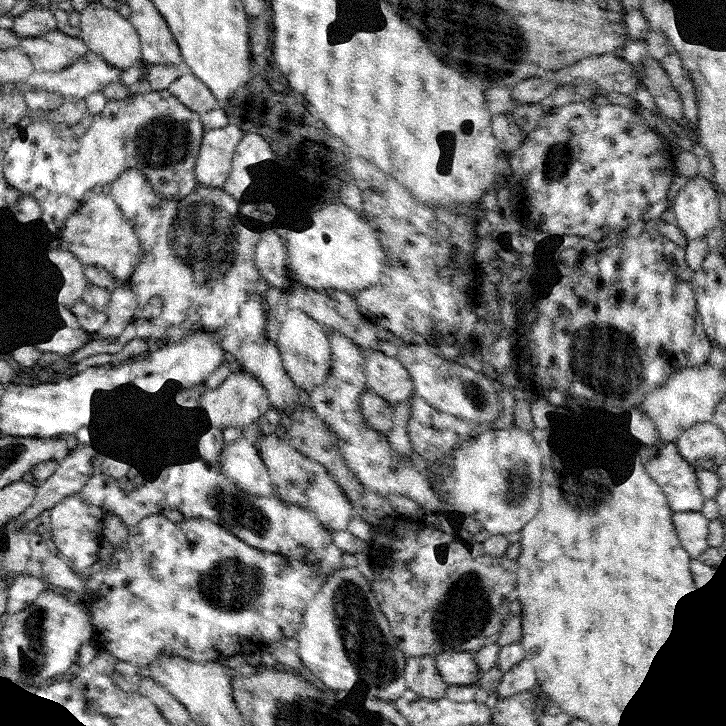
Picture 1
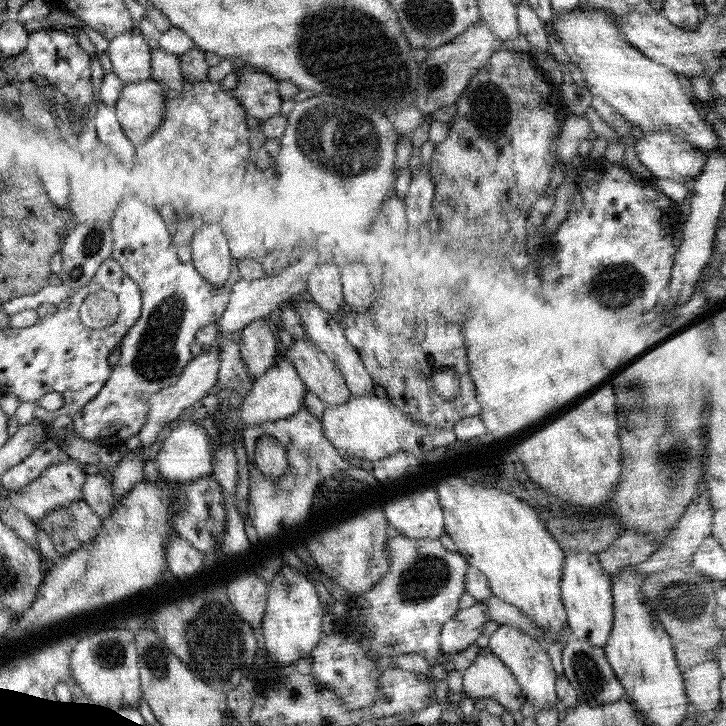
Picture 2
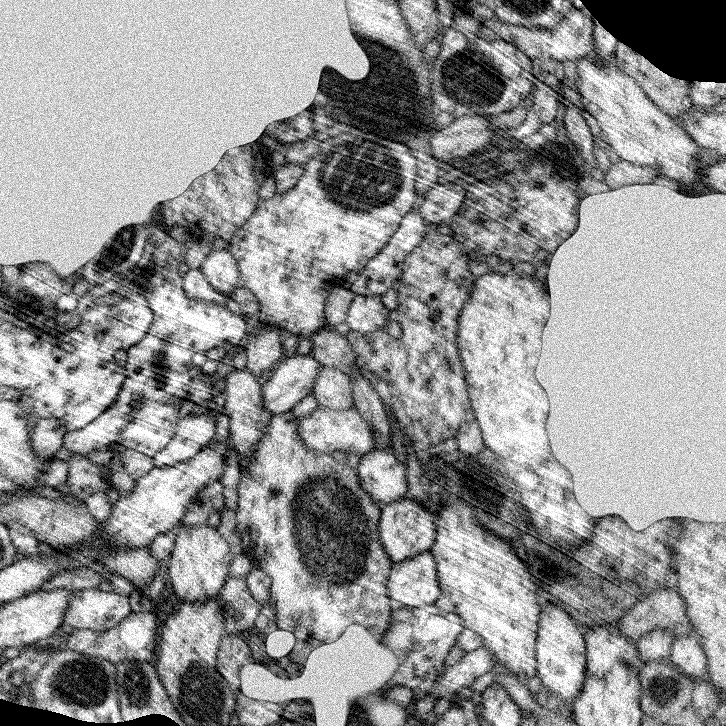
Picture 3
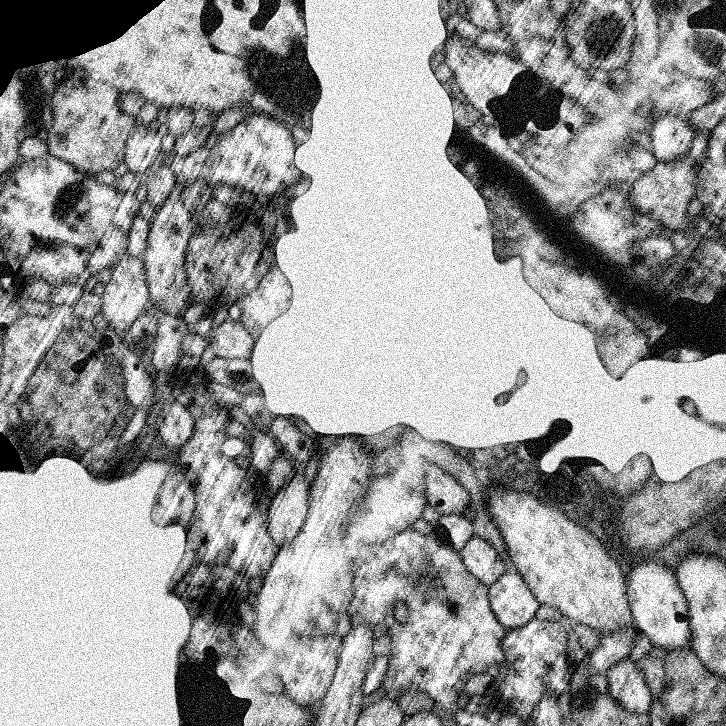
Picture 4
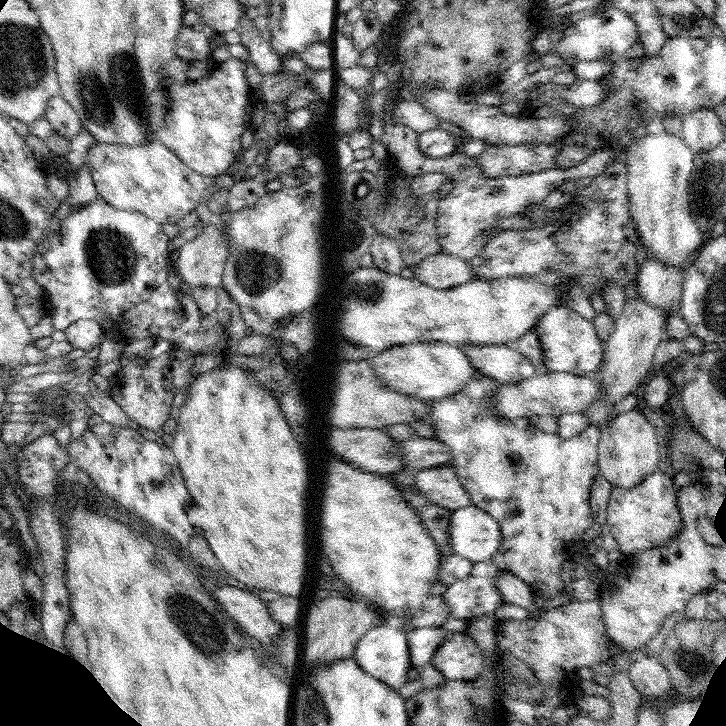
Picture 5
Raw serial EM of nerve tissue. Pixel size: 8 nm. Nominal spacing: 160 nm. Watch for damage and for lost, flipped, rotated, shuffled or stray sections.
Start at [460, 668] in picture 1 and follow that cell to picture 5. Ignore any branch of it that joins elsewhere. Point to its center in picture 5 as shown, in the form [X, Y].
[221, 12]

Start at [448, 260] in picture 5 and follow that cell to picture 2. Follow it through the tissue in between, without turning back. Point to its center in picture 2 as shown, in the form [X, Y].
[185, 453]

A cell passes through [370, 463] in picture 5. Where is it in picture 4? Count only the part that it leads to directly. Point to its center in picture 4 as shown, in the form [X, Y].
[441, 493]

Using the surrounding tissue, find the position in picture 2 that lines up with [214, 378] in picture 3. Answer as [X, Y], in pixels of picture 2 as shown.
[213, 362]

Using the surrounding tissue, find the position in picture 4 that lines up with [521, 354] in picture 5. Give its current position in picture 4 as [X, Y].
[331, 610]

